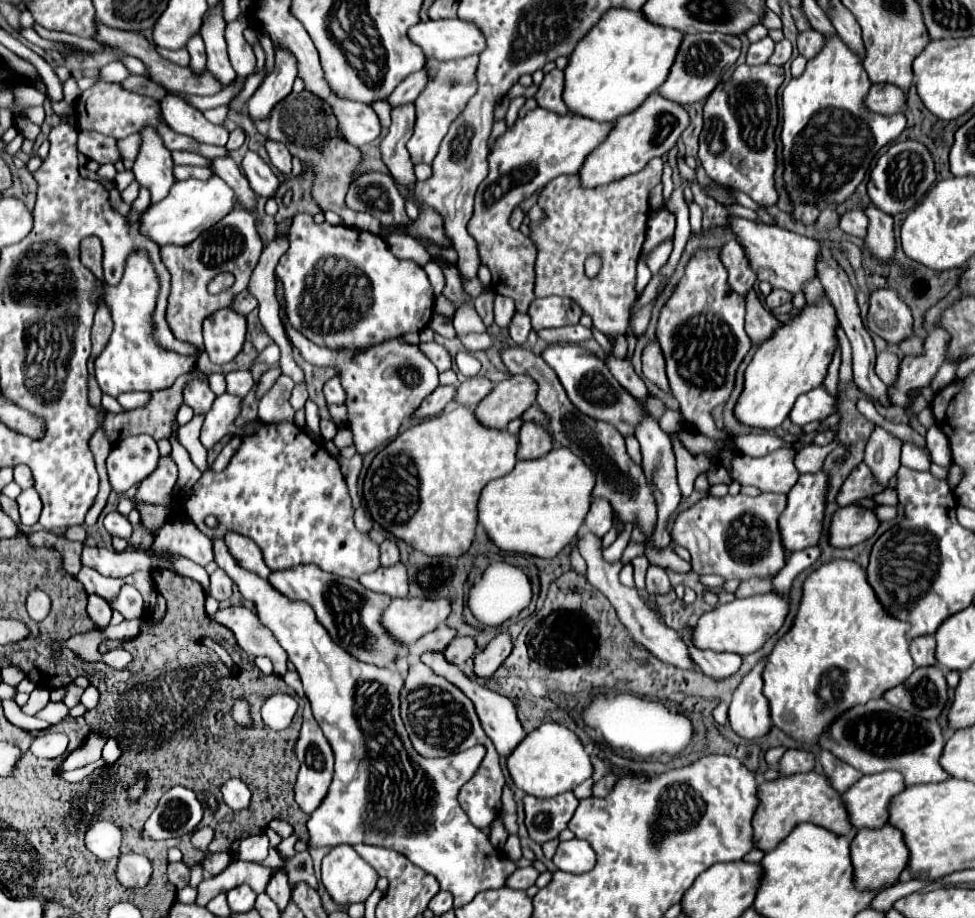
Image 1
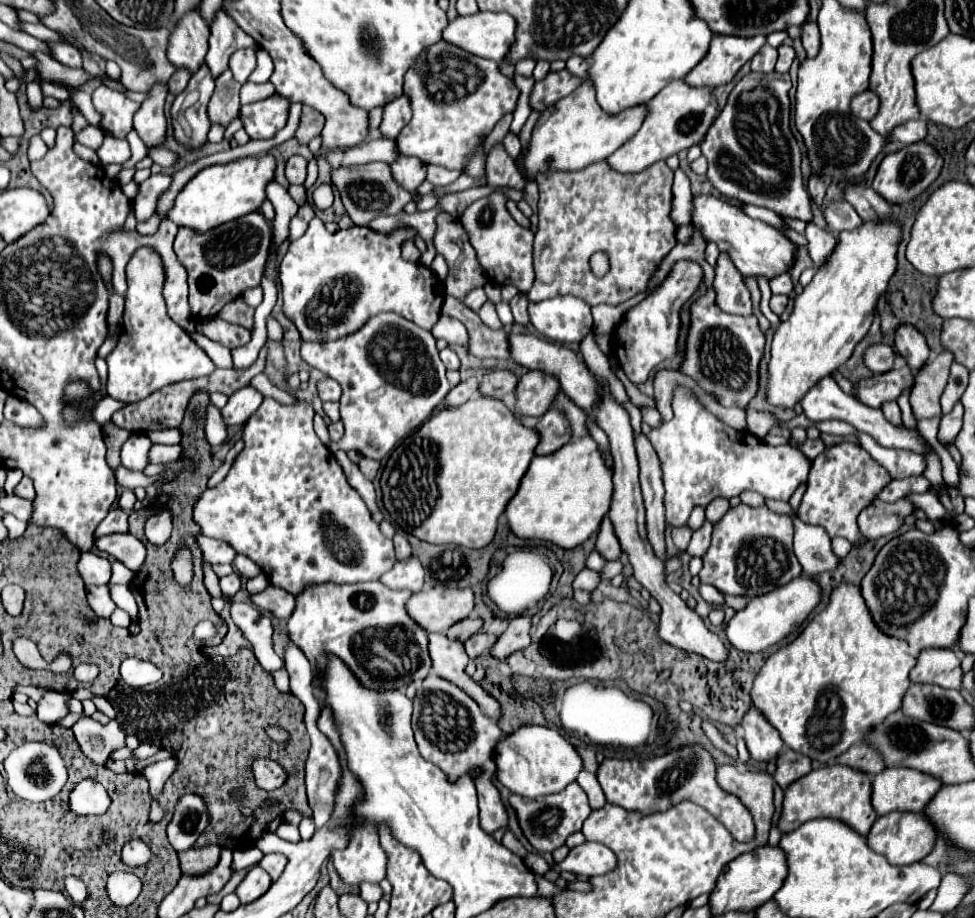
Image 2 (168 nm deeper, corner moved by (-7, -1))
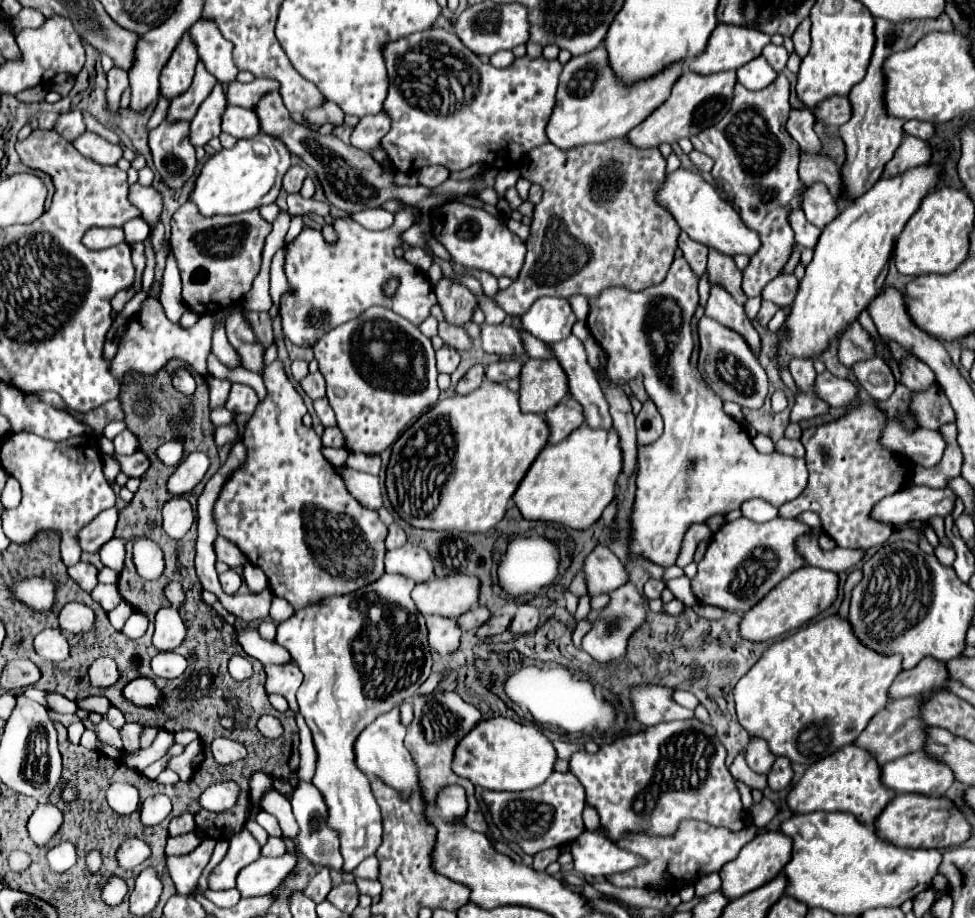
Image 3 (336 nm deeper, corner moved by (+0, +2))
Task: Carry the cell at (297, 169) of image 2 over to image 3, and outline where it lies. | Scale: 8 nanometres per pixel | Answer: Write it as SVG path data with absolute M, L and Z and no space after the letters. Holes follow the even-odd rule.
M291 166L291 168L287 170L287 174L283 176L283 188L285 188L287 192L299 192L305 176L307 176L305 168L301 168L301 166Z

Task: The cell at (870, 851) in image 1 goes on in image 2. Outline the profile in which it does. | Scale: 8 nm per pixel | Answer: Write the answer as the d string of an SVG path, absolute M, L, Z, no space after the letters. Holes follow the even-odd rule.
M914 813L914 815L882 815L882 819L876 819L870 835L868 835L868 845L884 855L892 865L910 865L916 861L922 861L936 843L936 831L930 823L930 819L926 817L926 813Z

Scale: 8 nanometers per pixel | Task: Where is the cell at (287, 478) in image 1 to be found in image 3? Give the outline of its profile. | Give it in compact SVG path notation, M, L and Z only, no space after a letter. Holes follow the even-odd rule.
M275 360L263 370L263 382L267 396L257 404L257 410L247 420L241 438L247 458L223 484L213 506L213 520L217 524L217 532L233 542L251 564L265 572L271 592L285 598L295 610L299 610L325 596L353 592L355 588L377 580L385 572L383 558L387 550L383 542L387 526L379 520L377 512L363 508L347 492L333 464L329 464L321 454L321 438L313 428L303 426L303 416L307 414L305 402L285 376L281 362Z

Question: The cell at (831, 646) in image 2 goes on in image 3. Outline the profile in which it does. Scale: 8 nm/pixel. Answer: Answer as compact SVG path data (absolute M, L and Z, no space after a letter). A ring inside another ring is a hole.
M833 614L797 630L765 650L759 662L733 688L737 718L751 736L765 738L775 756L787 756L791 762L799 764L813 764L859 738L869 720L889 702L889 686L901 670L899 654L885 656L867 648L855 638L851 622Z

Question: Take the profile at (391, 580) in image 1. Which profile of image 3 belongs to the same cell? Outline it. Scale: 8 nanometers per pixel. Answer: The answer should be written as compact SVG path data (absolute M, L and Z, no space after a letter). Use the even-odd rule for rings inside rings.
M405 544L403 548L387 552L385 572L401 574L415 582L425 582L425 580L433 578L433 564L423 548L419 548L415 544Z

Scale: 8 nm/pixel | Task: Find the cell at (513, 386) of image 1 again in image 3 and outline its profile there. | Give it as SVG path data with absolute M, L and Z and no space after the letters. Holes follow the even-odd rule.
M533 360L523 364L519 374L519 406L533 414L545 414L567 394L567 376L557 360Z

